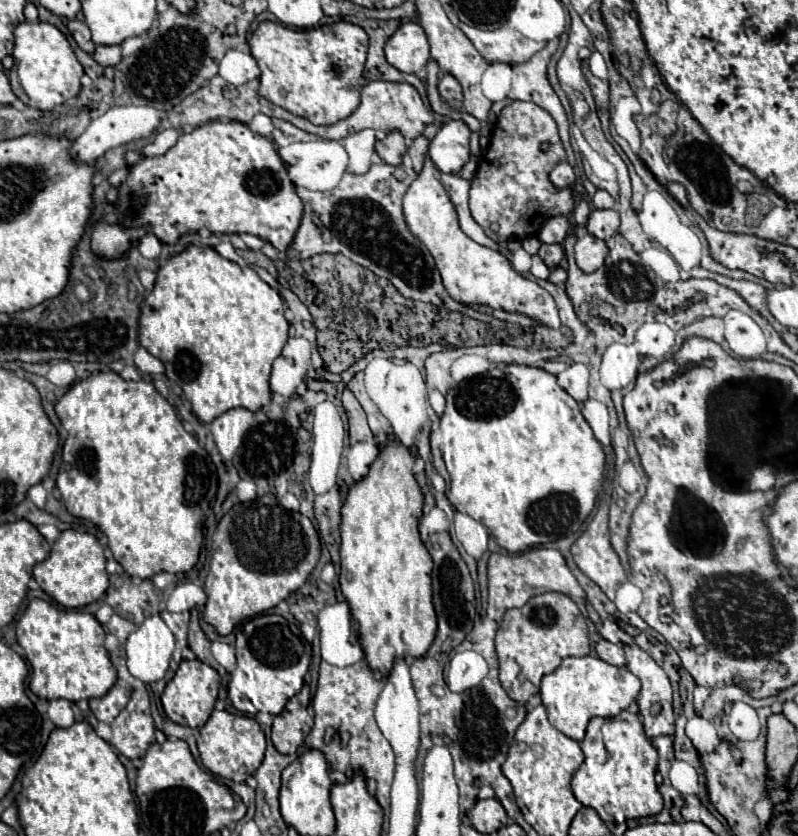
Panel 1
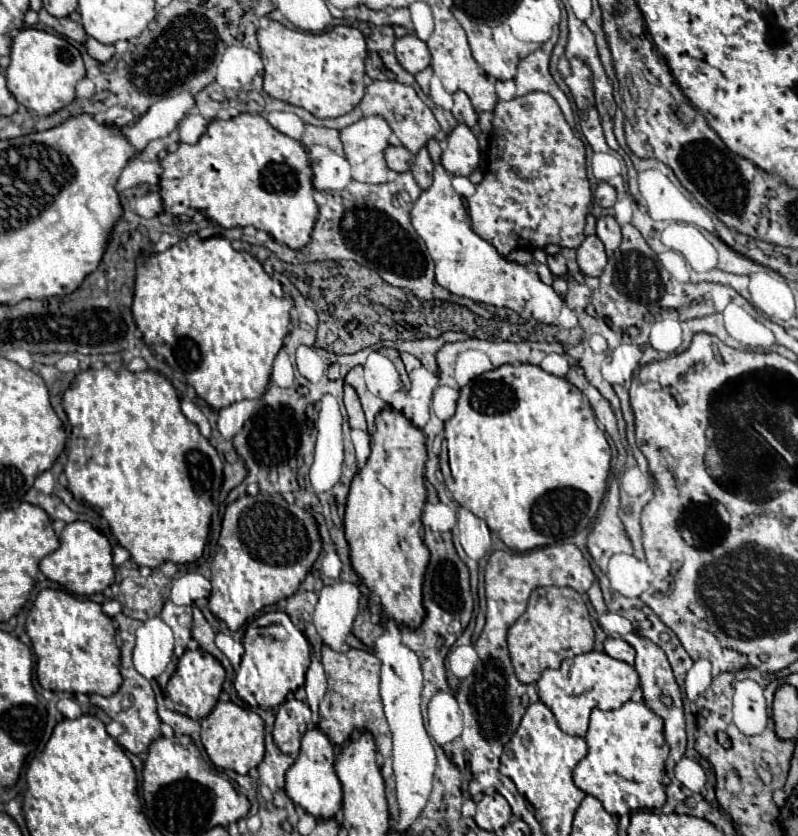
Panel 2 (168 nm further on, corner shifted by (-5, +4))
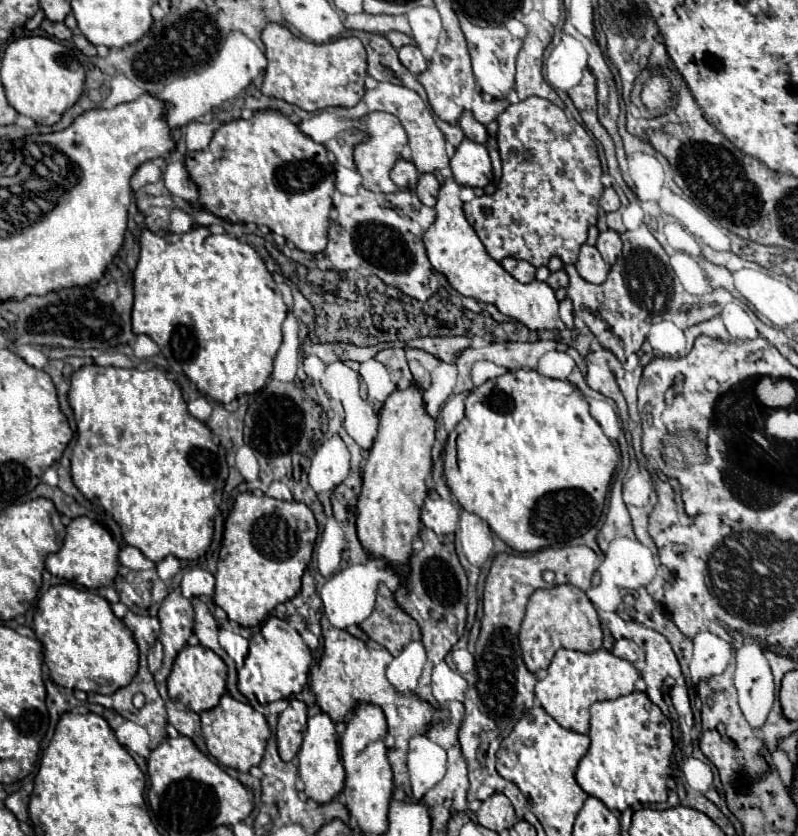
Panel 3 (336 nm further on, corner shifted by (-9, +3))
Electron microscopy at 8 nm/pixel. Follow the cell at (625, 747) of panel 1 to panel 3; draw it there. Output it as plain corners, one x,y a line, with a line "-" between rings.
633,691
615,701
599,701
591,707
589,751
579,761
575,779
579,787
601,799
611,811
625,811
633,805
667,801
669,759
673,753
671,721
651,703
647,693

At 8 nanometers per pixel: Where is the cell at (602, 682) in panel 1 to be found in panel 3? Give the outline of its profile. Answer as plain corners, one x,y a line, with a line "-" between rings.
559,649
535,685
535,697
539,705
565,729
587,735
589,733
589,707
597,701
617,699
635,691
639,671
625,659
615,657
607,649
593,653
581,653
571,649

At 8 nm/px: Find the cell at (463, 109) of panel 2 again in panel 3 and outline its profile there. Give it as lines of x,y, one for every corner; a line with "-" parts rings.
465,111
465,113
461,115
459,127
463,129
463,133
465,133
467,139
485,145
485,141
487,141
487,129
485,129
485,125
481,125
469,111

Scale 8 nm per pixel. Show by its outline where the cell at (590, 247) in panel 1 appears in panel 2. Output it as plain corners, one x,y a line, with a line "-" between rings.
531,92
495,106
487,162
489,164
483,180
475,186
475,194
469,196
471,228
475,230
475,234
491,242
503,256
521,246
529,246
527,250
537,250
531,246
543,248
547,244
557,244
561,248
577,248
583,242
577,248
577,262
581,272
587,276
599,276
603,272
607,264
603,242
597,236
585,238
583,234
585,216
589,214
593,204
591,184
585,170
585,146
573,134
563,112
559,110
559,106
555,106
555,100
549,94

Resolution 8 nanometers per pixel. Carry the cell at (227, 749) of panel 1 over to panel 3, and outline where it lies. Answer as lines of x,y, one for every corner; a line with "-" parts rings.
223,695
217,707
201,713
201,729
203,729
203,737
205,737
209,753
221,765
243,771
243,773
249,771
253,765
261,763
267,739
271,735
267,719
259,711
255,711
251,705
235,701
231,695

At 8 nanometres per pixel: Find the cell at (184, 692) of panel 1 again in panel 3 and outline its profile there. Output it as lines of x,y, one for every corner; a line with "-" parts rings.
185,645
173,661
171,673
167,677
167,687
169,687
169,697
175,703
195,713
201,713
201,711
213,709
219,703
221,695
225,693
225,681
227,681
227,665
217,653
201,645
195,645
195,647

